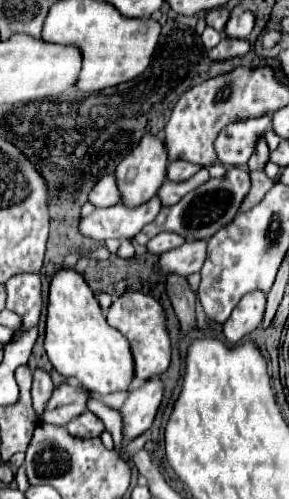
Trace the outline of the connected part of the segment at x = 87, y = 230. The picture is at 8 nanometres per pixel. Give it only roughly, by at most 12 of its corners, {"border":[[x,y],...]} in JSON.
{"border":[[156,197],[138,209],[94,209],[80,233],[94,241],[132,239],[154,221]]}

